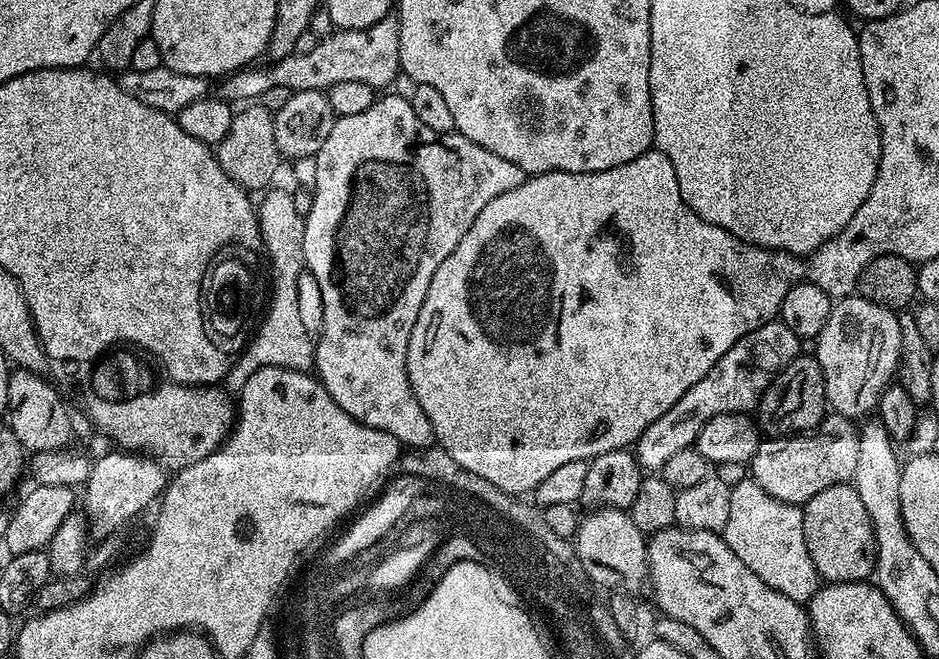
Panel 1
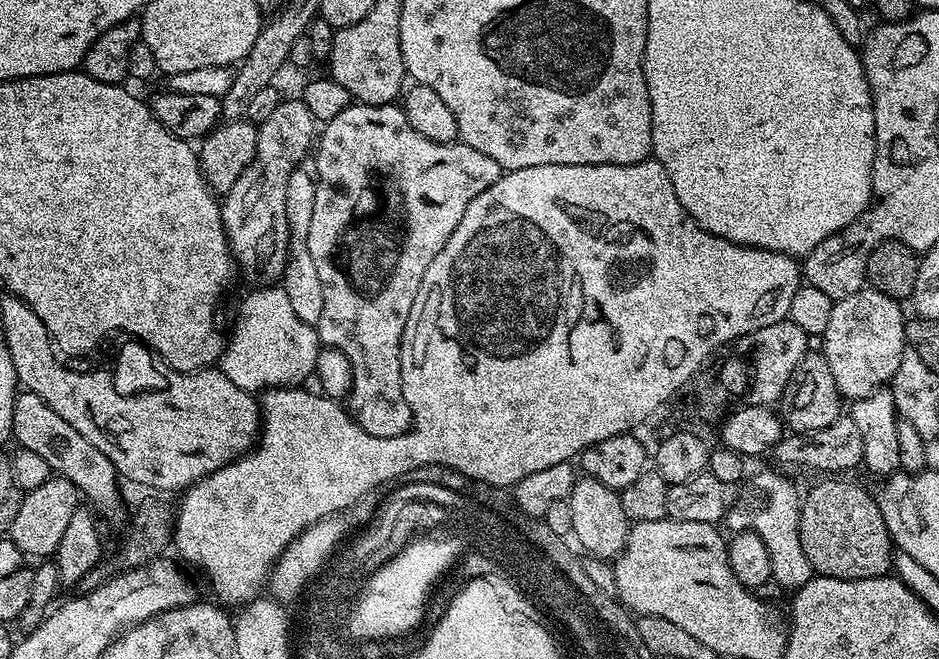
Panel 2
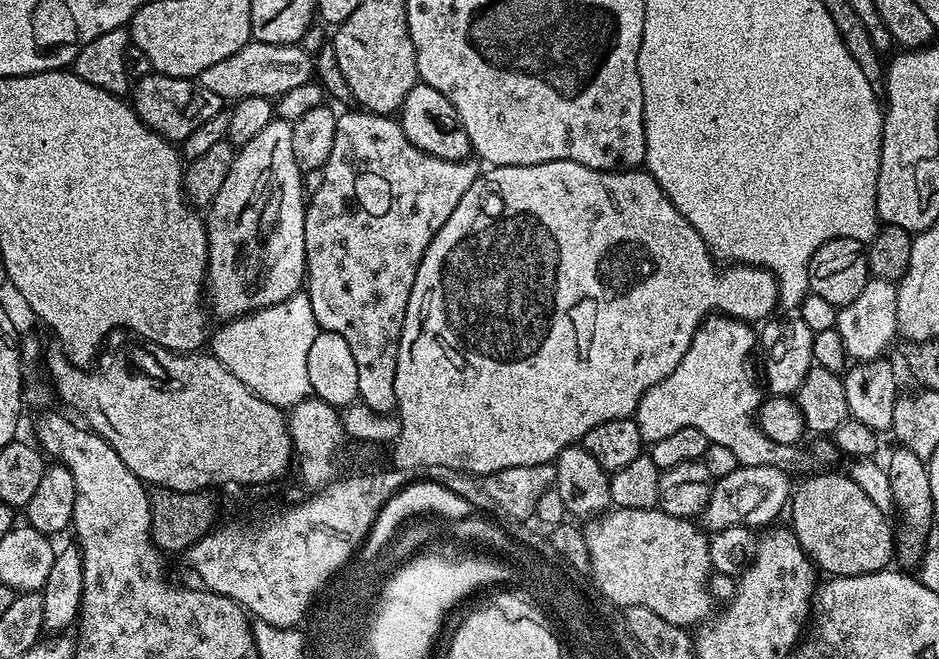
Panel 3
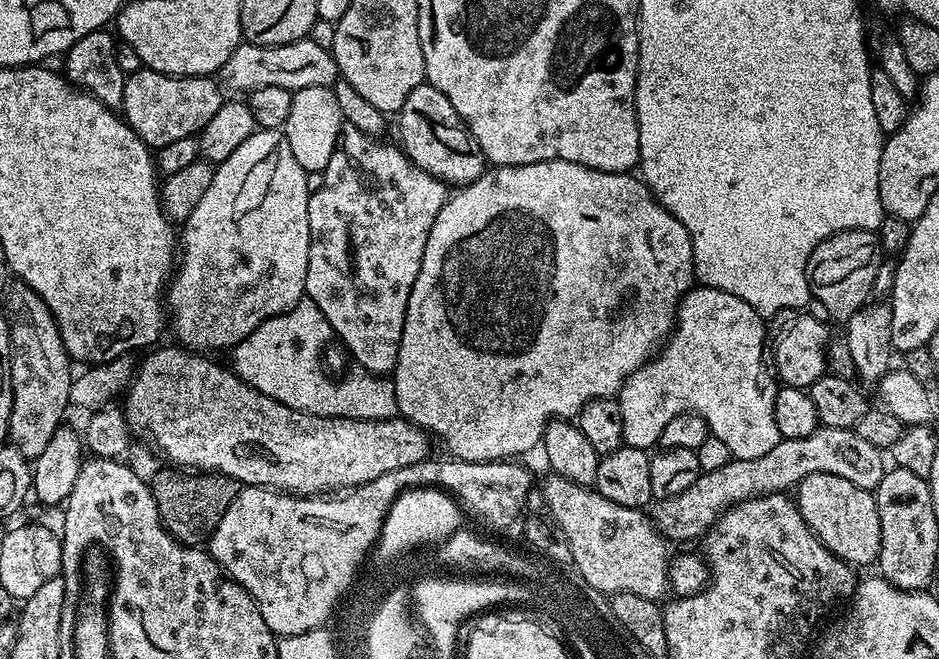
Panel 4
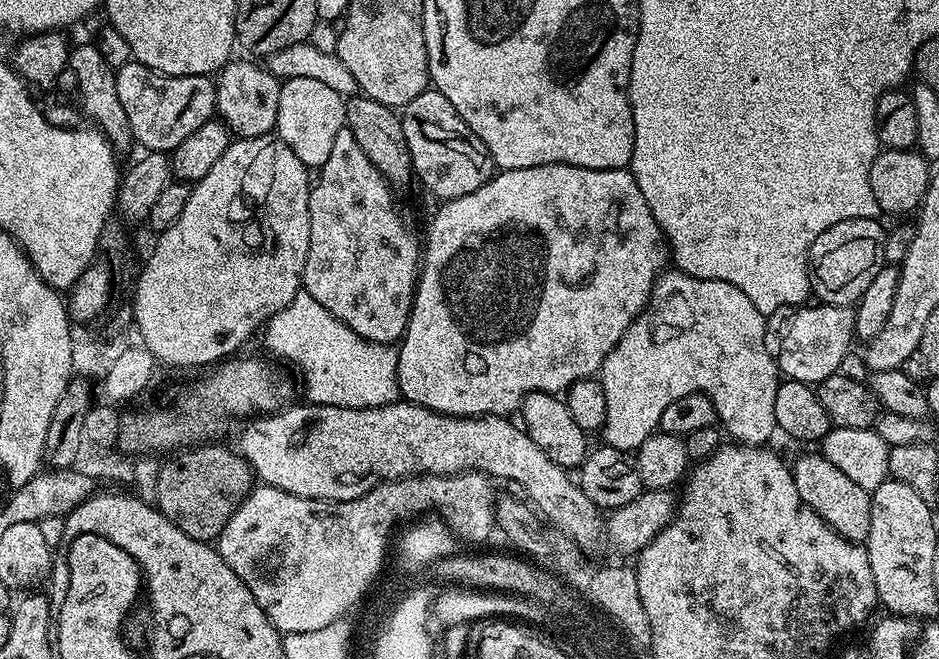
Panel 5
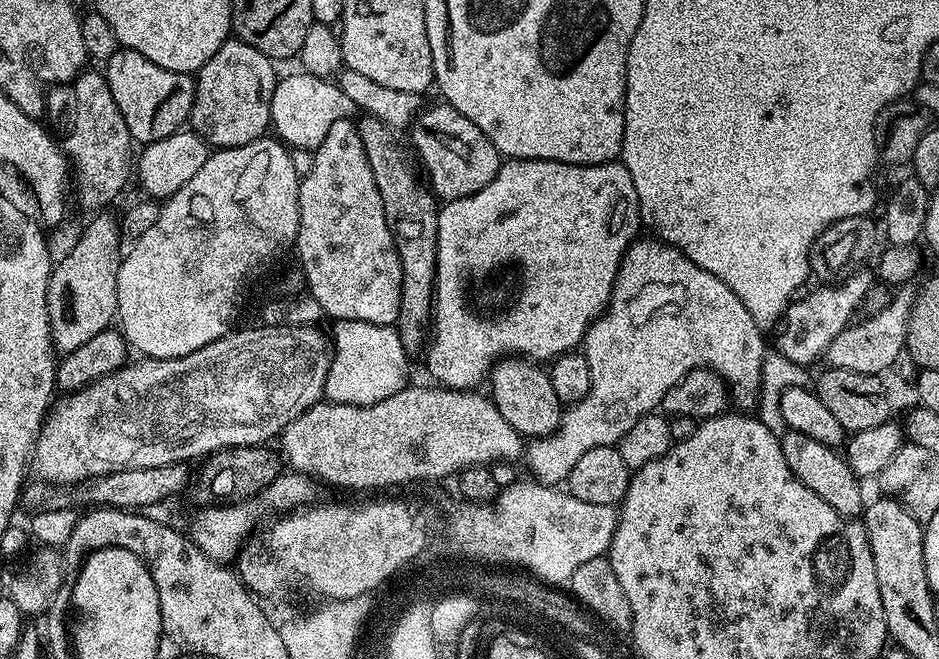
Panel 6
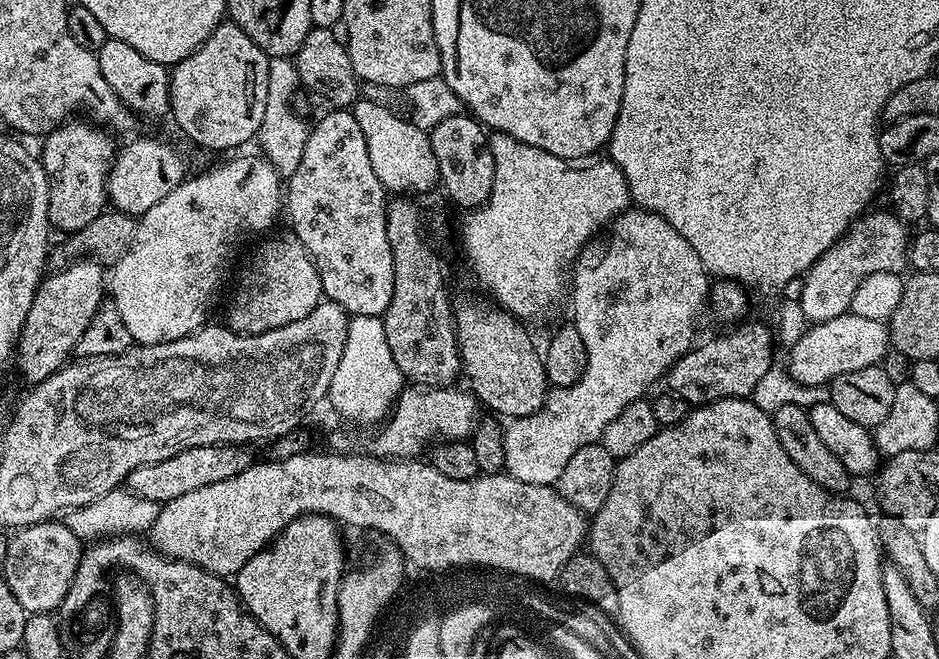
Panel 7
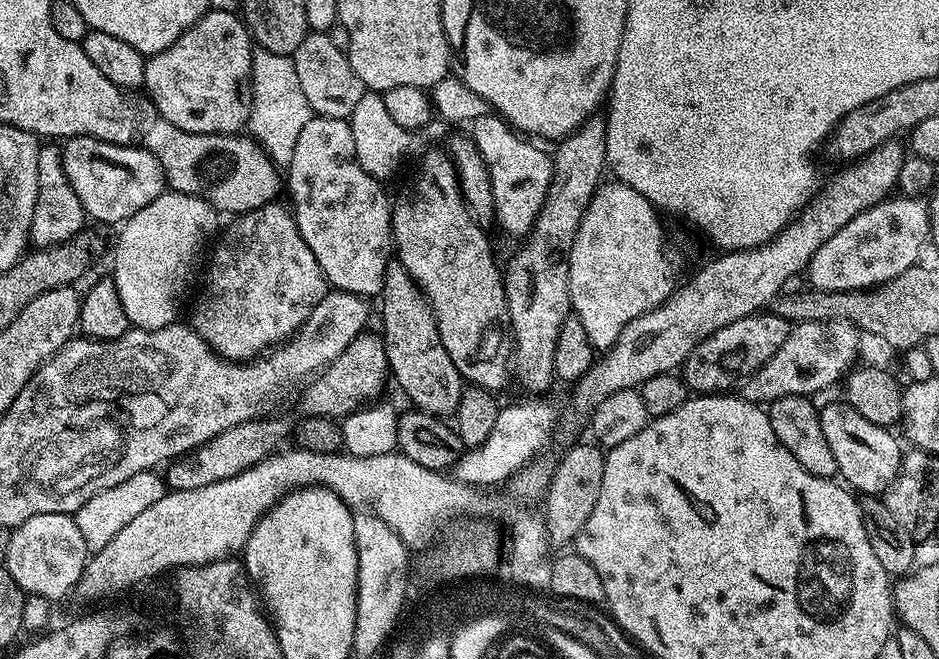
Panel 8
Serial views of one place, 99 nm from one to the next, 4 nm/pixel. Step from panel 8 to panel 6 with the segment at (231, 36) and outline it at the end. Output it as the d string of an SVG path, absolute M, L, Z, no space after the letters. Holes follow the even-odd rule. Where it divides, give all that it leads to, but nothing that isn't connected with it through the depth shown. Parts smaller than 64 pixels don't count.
M229 38L218 54L195 73L196 96L192 99L190 128L213 149L237 148L261 139L272 123L271 96L278 81L277 65L254 46Z

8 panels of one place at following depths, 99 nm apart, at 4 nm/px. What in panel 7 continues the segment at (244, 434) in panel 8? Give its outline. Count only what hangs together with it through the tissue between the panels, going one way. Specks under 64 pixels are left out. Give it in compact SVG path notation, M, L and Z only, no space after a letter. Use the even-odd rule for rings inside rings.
M238 444L194 446L190 450L182 450L182 454L174 454L174 458L162 458L162 462L138 466L138 470L128 475L126 488L138 498L162 505L174 498L182 498L182 494L190 494L190 490L198 490L214 482L226 482L226 478L242 474L242 470L246 470L254 462L252 450L251 447Z

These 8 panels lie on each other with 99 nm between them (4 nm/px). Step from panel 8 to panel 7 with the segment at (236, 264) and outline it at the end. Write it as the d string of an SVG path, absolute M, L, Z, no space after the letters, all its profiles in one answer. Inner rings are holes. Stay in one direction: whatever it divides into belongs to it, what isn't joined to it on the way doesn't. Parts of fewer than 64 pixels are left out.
M290 230L272 235L261 239L265 240L257 246L256 253L236 280L236 293L228 304L226 319L227 327L234 332L258 334L298 322L298 318L306 318L324 296L318 270L302 242Z

